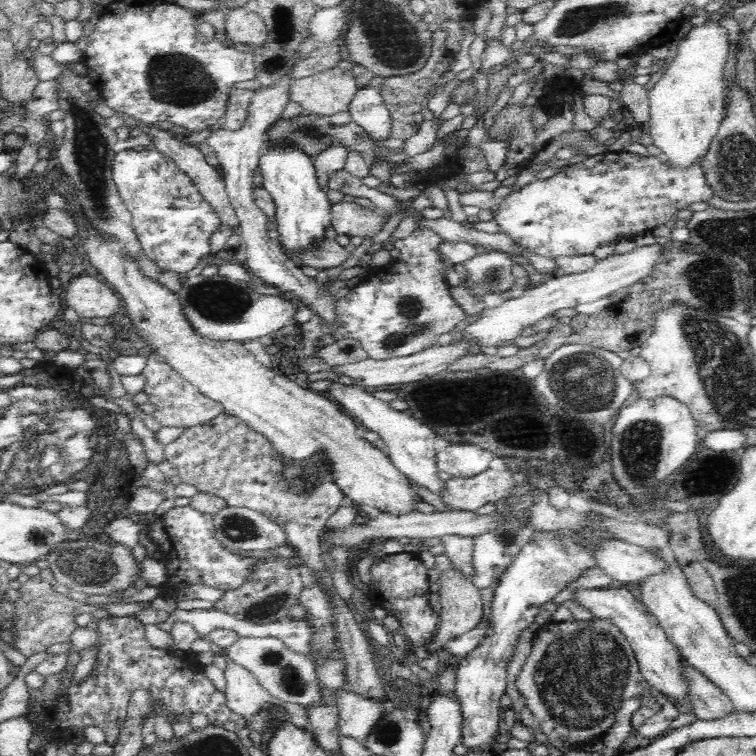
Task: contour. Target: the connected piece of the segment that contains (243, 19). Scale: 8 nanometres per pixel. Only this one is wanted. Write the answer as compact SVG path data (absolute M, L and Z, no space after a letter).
M244 6L226 12L225 33L233 44L257 48L265 43L267 28L258 14Z

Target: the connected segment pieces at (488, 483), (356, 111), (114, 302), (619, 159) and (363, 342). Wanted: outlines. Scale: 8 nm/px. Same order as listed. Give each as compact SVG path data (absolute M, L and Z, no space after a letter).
M488 469L470 478L450 478L439 492L448 510L472 512L486 503L495 503L513 488L513 474L520 470Z
M369 86L362 87L349 105L352 121L361 126L374 143L389 140L393 124L393 116L384 106L380 91Z
M92 272L70 276L66 279L66 296L61 297L68 308L73 308L81 317L108 318L121 306L117 294Z
M622 149L618 152L602 152L576 164L570 164L547 179L533 179L529 184L502 200L492 220L512 242L523 250L556 258L592 254L600 244L615 238L634 239L655 226L674 219L675 215L693 203L706 202L714 197L707 186L701 166L689 170L675 170L662 162L656 152L636 154Z
M415 228L410 236L406 238L398 238L398 240L391 241L395 248L400 250L400 256L395 261L389 262L387 265L382 265L381 267L376 267L372 269L365 277L361 278L359 283L350 289L349 293L338 299L335 302L335 324L336 329L341 334L342 338L352 338L360 343L360 346L364 348L367 353L367 358L372 358L374 360L388 360L389 358L411 356L412 354L418 354L418 352L423 352L428 348L436 345L438 342L438 337L440 334L446 334L454 330L455 326L461 321L466 319L466 311L462 306L458 305L458 301L454 299L452 295L452 287L448 284L446 279L446 270L448 270L448 258L443 255L438 249L443 240L435 232L430 232L430 230L422 230L420 228Z

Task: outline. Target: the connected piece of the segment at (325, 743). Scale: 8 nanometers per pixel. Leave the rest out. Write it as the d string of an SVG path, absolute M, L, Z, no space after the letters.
M328 700L324 706L316 706L316 709L308 710L308 724L304 729L308 729L318 745L328 751L337 751L339 744L337 741L337 712L332 700Z

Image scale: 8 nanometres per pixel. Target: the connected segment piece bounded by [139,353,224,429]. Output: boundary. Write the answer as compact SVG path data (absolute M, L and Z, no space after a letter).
M148 354L146 359L143 372L139 374L145 380L142 392L148 396L147 402L154 407L151 415L161 428L187 429L204 426L222 414L224 410L219 402L204 396L158 354Z

